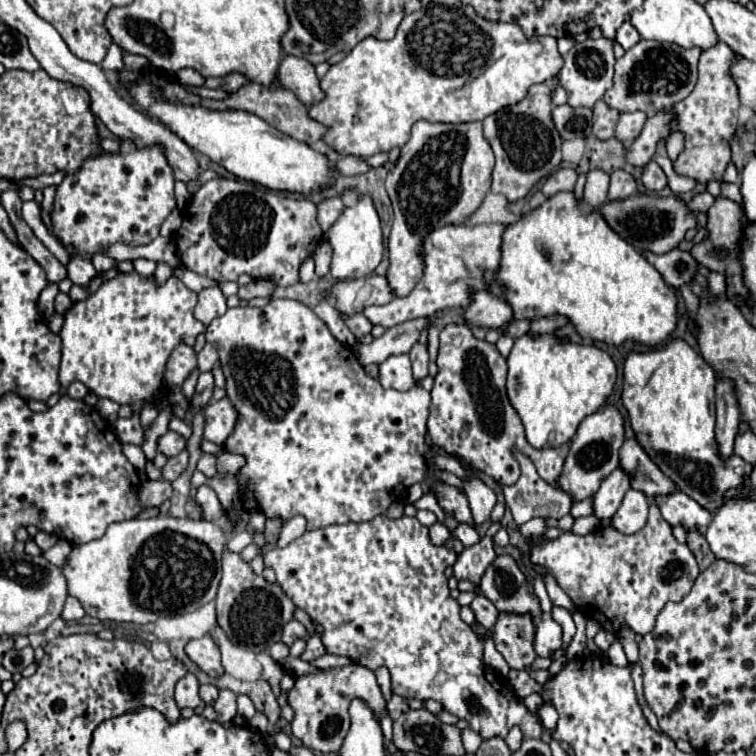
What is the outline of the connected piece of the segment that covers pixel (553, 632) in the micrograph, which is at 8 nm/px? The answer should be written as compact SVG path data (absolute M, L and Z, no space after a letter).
M543 615L541 621L537 623L537 633L535 633L535 653L539 657L551 657L559 647L561 647L561 627L551 619L551 615Z

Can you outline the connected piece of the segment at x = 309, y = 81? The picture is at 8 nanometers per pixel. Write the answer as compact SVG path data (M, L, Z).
M285 55L283 61L279 63L277 79L285 89L293 91L295 97L307 107L323 99L323 91L319 87L315 67L309 61L305 61L305 57Z

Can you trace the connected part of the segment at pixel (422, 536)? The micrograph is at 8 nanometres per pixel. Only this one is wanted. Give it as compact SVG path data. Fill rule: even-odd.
M379 515L367 523L349 523L349 525L329 525L327 529L317 529L317 531L309 531L305 535L301 535L299 539L295 539L293 543L289 543L287 547L283 549L273 549L269 553L265 553L265 567L271 567L277 575L277 583L281 585L281 589L291 597L291 601L301 607L303 611L307 611L307 615L319 623L323 627L323 633L321 633L321 641L327 649L327 653L333 653L333 655L341 655L341 657L349 657L353 663L359 663L363 667L369 667L371 671L377 671L379 667L387 667L389 673L391 673L391 689L393 693L397 695L403 695L407 699L435 699L439 701L445 711L465 719L473 731L477 731L483 739L489 739L493 735L499 735L499 737L507 737L509 729L513 725L519 725L523 735L525 737L539 737L543 741L549 741L551 739L551 733L541 725L537 723L537 719L525 709L523 701L519 701L517 697L513 697L513 693L505 693L503 689L495 689L487 679L485 679L485 665L483 665L483 641L475 635L475 631L463 623L463 619L459 617L459 611L461 611L461 605L457 603L457 599L453 599L449 595L449 585L447 585L447 577L445 577L445 569L449 565L455 565L457 563L457 557L459 553L447 545L433 545L431 543L431 537L429 537L429 529L425 525L421 525L415 517L399 517L399 519L389 519L387 515Z

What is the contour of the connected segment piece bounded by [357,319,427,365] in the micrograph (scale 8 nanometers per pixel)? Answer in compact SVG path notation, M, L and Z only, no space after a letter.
M413 319L395 325L387 329L381 337L373 339L369 345L359 345L357 359L361 361L361 365L369 365L369 363L381 363L391 355L409 353L411 347L417 343L423 327L427 327L427 319Z

